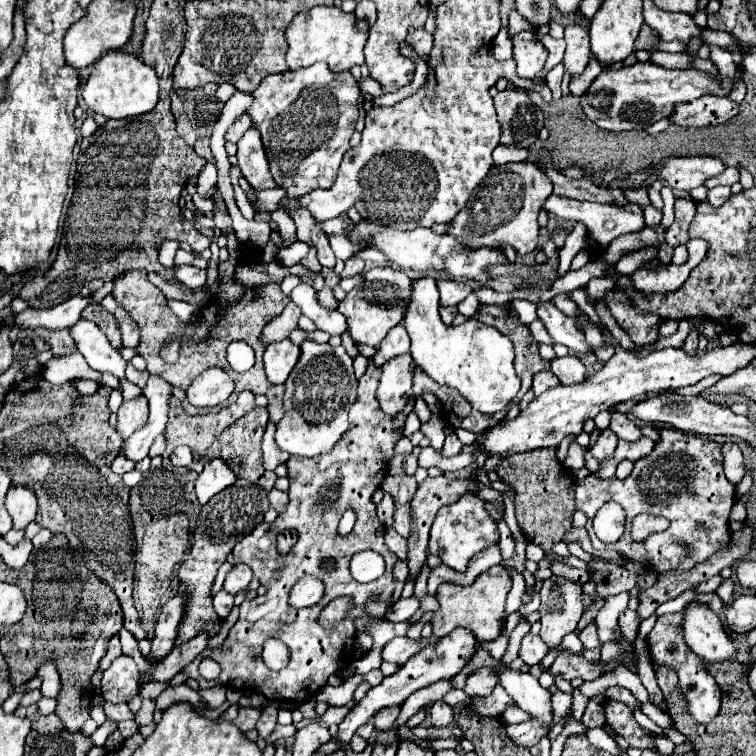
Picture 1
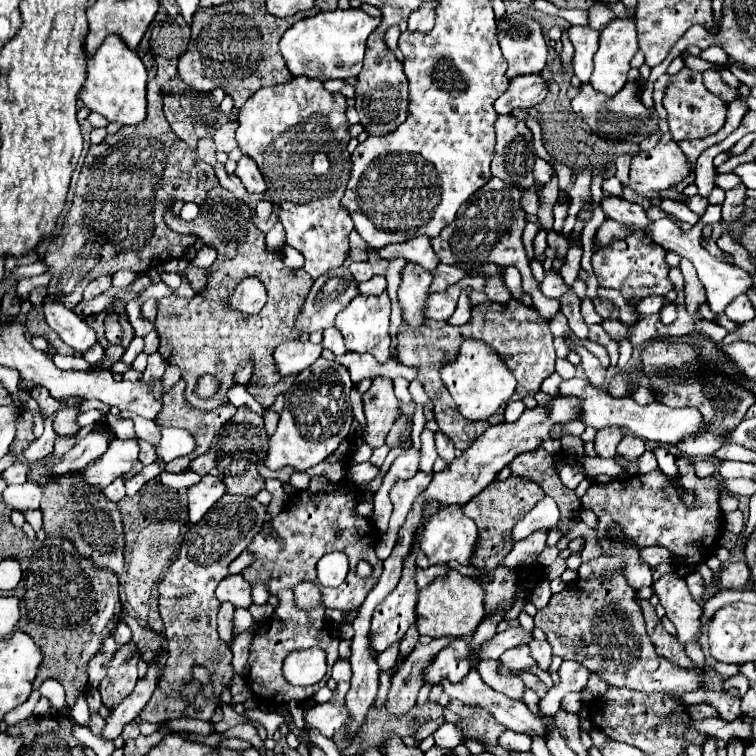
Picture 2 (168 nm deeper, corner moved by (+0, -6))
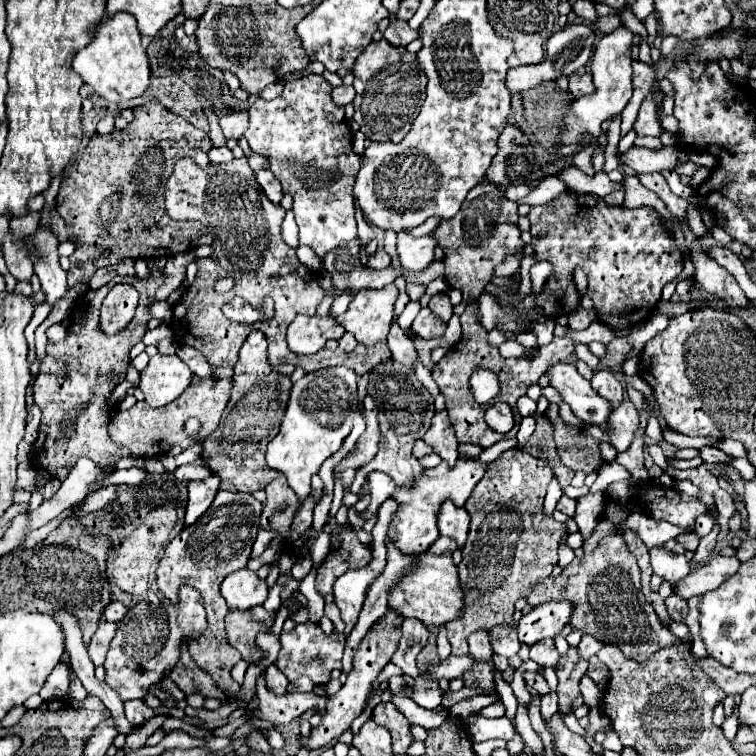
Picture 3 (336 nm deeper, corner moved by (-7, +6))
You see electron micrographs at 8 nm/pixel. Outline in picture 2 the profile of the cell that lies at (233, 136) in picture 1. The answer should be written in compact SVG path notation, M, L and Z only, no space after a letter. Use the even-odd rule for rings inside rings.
M228 122L228 124L224 124L220 130L216 130L216 134L214 134L216 150L228 154L228 152L232 152L232 150L238 146L238 144L236 144L236 138L234 138L236 128L238 128L238 122Z

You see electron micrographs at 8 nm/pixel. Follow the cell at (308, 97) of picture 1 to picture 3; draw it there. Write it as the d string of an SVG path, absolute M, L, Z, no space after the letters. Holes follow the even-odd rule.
M307 74L287 80L283 92L277 98L257 98L253 102L253 106L249 108L249 128L245 132L251 150L267 158L269 170L281 182L283 192L293 196L293 214L299 226L299 244L311 246L321 260L341 242L357 238L353 182L359 172L359 154L353 152L351 128L345 120L343 108L333 102L331 90L331 84L319 74Z

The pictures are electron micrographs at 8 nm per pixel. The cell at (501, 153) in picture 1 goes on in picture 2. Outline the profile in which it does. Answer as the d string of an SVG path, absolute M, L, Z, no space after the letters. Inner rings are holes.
M538 158L538 160L536 160L536 170L534 170L534 178L536 178L536 182L540 182L540 184L544 186L544 184L550 182L552 174L554 174L552 166L550 166L548 162L544 162L542 158Z

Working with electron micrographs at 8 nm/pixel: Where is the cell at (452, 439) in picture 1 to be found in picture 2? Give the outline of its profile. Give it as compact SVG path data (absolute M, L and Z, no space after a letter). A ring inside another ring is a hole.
M436 432L434 434L434 438L436 438L436 450L438 450L438 456L442 458L442 460L446 460L446 462L452 462L455 458L455 446L448 438L444 432Z

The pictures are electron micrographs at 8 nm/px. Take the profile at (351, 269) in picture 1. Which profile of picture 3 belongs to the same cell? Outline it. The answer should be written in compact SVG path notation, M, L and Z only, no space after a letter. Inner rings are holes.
M377 250L375 254L371 254L369 256L369 262L367 262L367 266L373 268L373 270L381 270L381 268L385 268L389 264L391 264L391 258L383 250Z

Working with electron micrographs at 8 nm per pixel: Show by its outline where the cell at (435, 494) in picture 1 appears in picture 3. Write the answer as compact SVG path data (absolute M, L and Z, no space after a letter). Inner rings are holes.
M387 610L385 616L381 616L375 626L371 626L371 630L367 632L367 636L361 640L355 658L353 658L353 670L347 674L347 682L341 686L341 690L329 698L327 704L327 714L323 716L323 722L319 728L313 728L311 738L309 740L301 740L303 746L307 748L319 748L319 746L327 746L331 740L337 740L349 726L351 722L361 714L361 710L365 708L365 700L367 694L373 688L373 682L377 678L377 674L383 670L383 666L391 660L391 656L395 654L399 640L401 640L401 624L403 624L403 616L397 614L395 610Z

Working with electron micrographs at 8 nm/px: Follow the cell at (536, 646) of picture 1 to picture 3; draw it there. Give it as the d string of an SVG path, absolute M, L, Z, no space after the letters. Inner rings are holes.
M511 632L507 638L501 638L501 640L491 638L491 644L493 644L495 654L505 656L505 658L511 658L511 656L519 654L519 650L521 650L521 642L517 638L517 632Z

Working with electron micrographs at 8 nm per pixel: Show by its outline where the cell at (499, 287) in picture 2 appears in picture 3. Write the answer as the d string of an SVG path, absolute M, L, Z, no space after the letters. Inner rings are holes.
M483 180L467 194L463 208L451 218L441 220L439 226L431 232L437 244L445 252L447 264L447 284L451 288L459 288L463 292L463 300L471 302L485 292L485 286L495 278L495 268L507 256L523 256L523 240L521 230L517 226L519 212L517 202L505 198L505 188L493 184L491 180Z

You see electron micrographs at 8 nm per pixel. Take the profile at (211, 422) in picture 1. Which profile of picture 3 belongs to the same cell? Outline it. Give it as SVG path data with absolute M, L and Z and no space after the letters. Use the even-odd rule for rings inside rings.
M193 374L189 388L171 404L167 404L163 408L151 408L147 402L137 402L133 408L121 410L119 416L115 416L115 420L109 424L109 436L115 444L127 446L131 450L131 454L139 456L139 458L166 455L173 444L179 444L183 450L187 450L193 444L197 444L199 440L205 440L211 432L215 432L229 398L231 398L231 382L227 378L209 380L209 378L199 378L197 374ZM191 416L201 422L201 432L197 436L187 436L183 432L183 424Z

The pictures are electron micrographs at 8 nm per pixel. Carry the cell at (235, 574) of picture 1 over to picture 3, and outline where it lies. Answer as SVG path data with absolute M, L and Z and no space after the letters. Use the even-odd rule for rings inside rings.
M243 568L229 574L221 584L221 594L229 608L253 608L267 598L267 584L253 570Z

